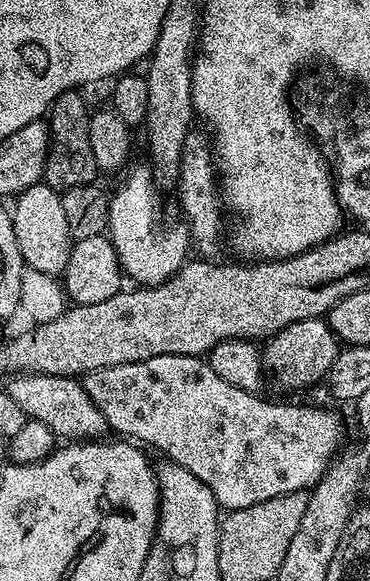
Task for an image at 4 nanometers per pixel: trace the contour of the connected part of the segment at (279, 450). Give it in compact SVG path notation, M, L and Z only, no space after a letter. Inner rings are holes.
M164 355L163 357L151 357L147 361L135 361L127 365L115 365L107 369L91 371L84 376L83 386L85 392L91 397L91 401L95 401L99 413L103 413L103 417L109 421L110 428L121 434L118 436L128 437L141 445L150 443L155 450L165 454L164 458L168 462L177 463L183 469L195 473L195 477L199 477L199 481L203 481L203 485L207 485L207 489L211 489L218 508L224 509L226 512L247 509L251 505L259 505L259 501L267 501L271 497L279 497L292 491L312 489L323 477L331 460L343 447L341 438L345 435L345 427L335 412L324 411L321 407L292 407L289 403L268 403L267 400L260 399L260 394L244 391L223 381L223 377L219 377L219 373L215 373L215 369L210 363L196 355Z

